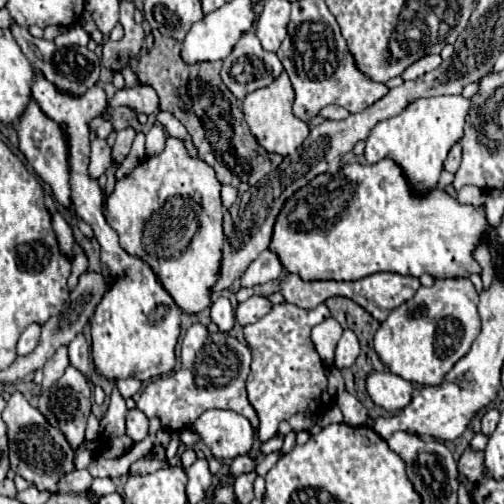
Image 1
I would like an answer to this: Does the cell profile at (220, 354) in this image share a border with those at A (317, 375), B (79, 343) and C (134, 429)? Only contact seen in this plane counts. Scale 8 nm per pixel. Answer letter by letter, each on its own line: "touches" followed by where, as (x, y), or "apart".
A: touches (245, 382)
B: apart
C: touches (143, 412)

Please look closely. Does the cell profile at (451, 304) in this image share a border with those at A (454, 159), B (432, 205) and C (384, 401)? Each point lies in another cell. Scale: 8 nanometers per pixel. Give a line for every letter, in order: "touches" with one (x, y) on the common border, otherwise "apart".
A: apart
B: touches (451, 277)
C: touches (401, 376)

